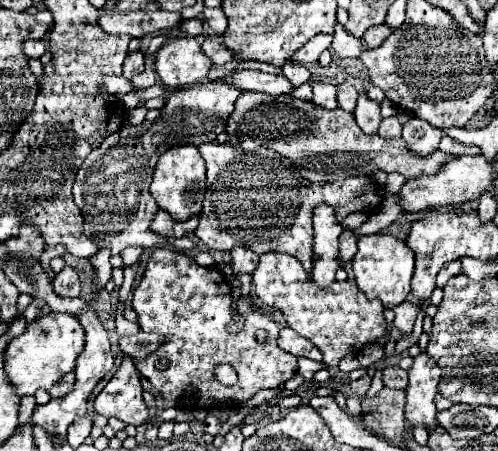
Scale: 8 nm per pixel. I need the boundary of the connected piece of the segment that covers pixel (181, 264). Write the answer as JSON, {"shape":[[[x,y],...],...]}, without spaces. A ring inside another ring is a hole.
{"shape":[[[154,248],[150,252],[144,276],[140,280],[140,284],[134,288],[134,300],[132,306],[138,314],[138,324],[144,332],[156,332],[160,336],[166,338],[164,344],[160,344],[160,348],[156,352],[152,352],[146,360],[138,362],[138,372],[142,376],[146,376],[154,390],[160,392],[164,398],[172,398],[172,400],[180,400],[180,406],[204,406],[208,398],[216,400],[218,404],[224,402],[226,398],[230,398],[234,404],[240,404],[244,400],[248,400],[252,394],[256,394],[262,388],[278,388],[282,386],[286,380],[290,380],[294,376],[294,372],[298,370],[296,364],[296,356],[284,352],[278,348],[276,338],[278,338],[278,326],[266,318],[264,314],[260,314],[260,310],[252,310],[251,304],[254,305],[252,298],[249,299],[249,308],[237,307],[238,312],[244,320],[244,328],[236,334],[228,332],[228,326],[232,322],[232,296],[230,296],[230,282],[226,280],[226,276],[216,270],[216,268],[204,268],[198,266],[196,260],[192,256],[186,256],[182,252],[176,252],[172,248]],[[264,328],[268,332],[268,342],[258,342],[256,340],[256,330]],[[166,360],[168,368],[160,370],[158,362]],[[220,362],[228,362],[236,368],[238,372],[238,382],[236,386],[222,386],[220,382],[216,382],[214,378],[214,366]],[[188,386],[194,386],[198,390],[198,400],[186,400],[184,392]]]}

